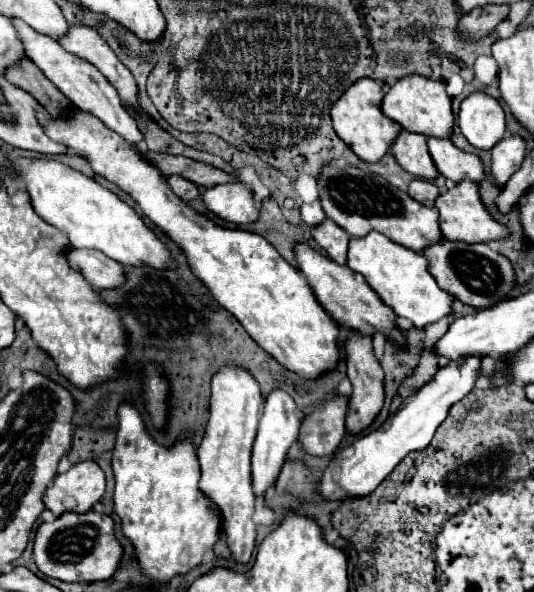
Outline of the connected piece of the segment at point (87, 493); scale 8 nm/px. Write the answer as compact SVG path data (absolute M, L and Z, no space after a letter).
M77 462L67 472L57 474L47 488L45 506L61 516L63 512L89 512L105 494L105 474L97 462Z

